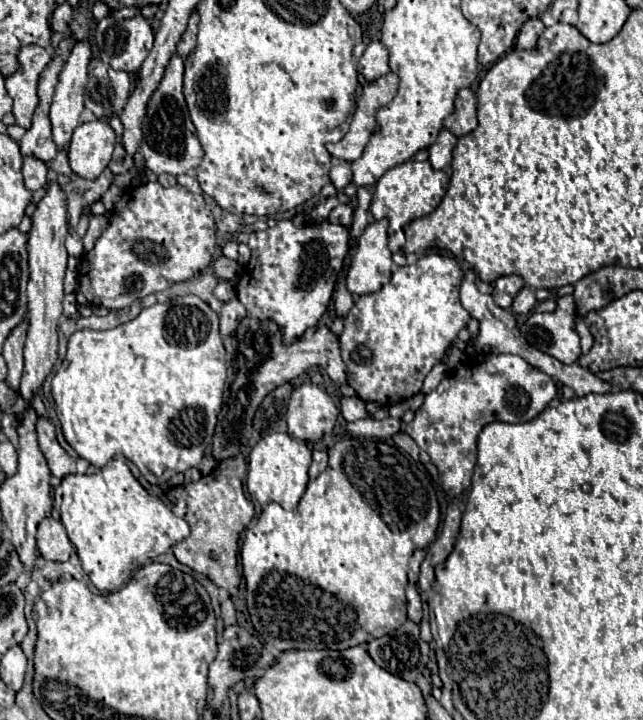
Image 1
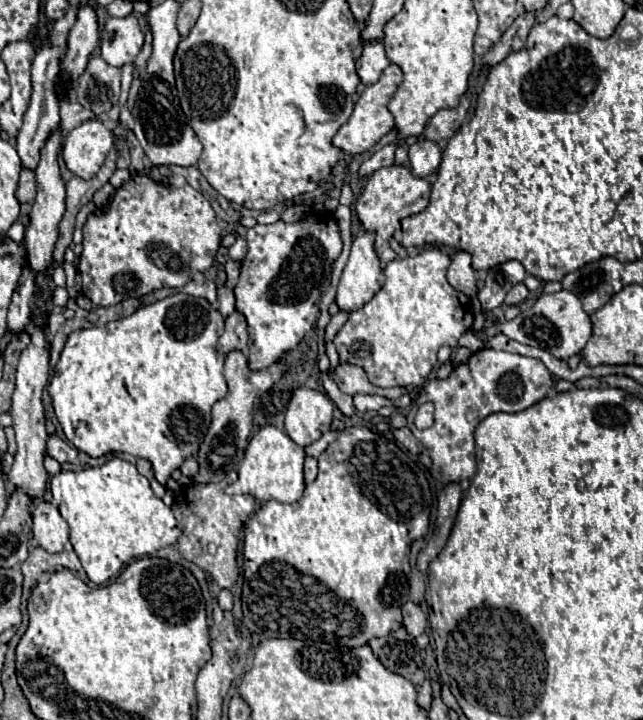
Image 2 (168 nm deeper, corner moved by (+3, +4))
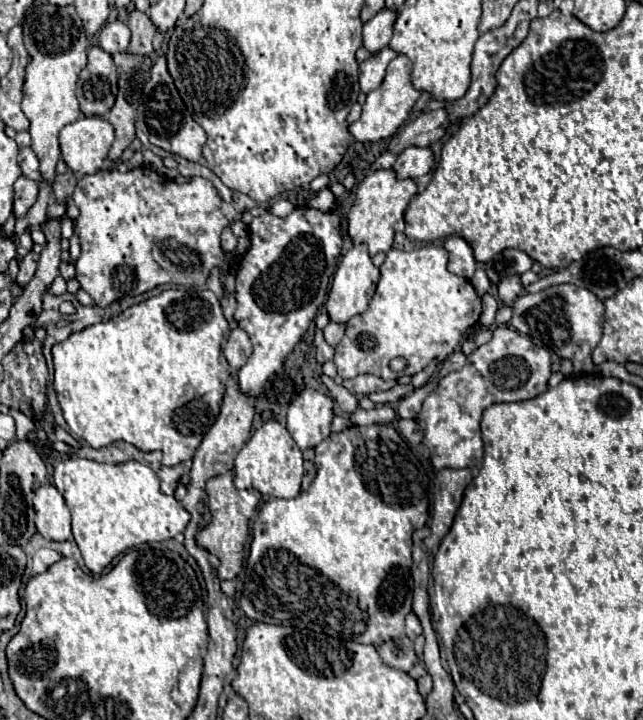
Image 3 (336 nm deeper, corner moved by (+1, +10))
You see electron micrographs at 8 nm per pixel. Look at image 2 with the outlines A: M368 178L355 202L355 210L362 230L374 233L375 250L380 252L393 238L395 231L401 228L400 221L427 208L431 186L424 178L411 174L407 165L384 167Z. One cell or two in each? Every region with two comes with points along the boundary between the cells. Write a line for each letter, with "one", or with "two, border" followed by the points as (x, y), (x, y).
A: one

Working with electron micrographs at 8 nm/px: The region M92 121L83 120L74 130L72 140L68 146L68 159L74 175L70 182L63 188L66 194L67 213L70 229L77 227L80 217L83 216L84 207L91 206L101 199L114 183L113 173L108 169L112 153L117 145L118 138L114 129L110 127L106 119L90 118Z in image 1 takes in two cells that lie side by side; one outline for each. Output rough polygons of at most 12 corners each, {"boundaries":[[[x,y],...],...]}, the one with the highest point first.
{"boundaries":[[[106,119],[74,130],[67,156],[75,176],[108,168],[118,138]],[[106,168],[97,179],[71,176],[63,188],[70,229],[84,207],[101,199],[114,183]]]}

